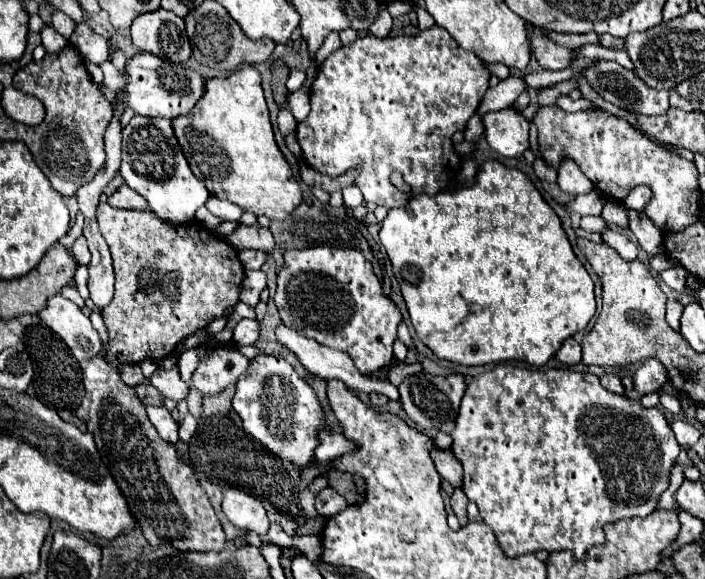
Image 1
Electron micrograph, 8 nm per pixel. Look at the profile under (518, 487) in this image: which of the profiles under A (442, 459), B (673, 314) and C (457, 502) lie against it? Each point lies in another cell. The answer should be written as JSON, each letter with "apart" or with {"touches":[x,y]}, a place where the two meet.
{"A":{"touches":[461,465]},"B":"apart","C":{"touches":[464,492]}}

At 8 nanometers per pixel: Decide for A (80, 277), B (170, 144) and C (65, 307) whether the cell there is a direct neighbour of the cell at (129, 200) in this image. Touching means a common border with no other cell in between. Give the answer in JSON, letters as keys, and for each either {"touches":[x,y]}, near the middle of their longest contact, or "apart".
{"A":"apart","B":{"touches":[138,193]},"C":"apart"}

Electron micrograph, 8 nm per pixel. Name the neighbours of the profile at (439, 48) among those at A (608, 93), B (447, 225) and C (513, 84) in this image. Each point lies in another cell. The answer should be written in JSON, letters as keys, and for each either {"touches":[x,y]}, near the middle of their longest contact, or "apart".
{"A":"apart","B":{"touches":[416,197]},"C":{"touches":[481,100]}}

